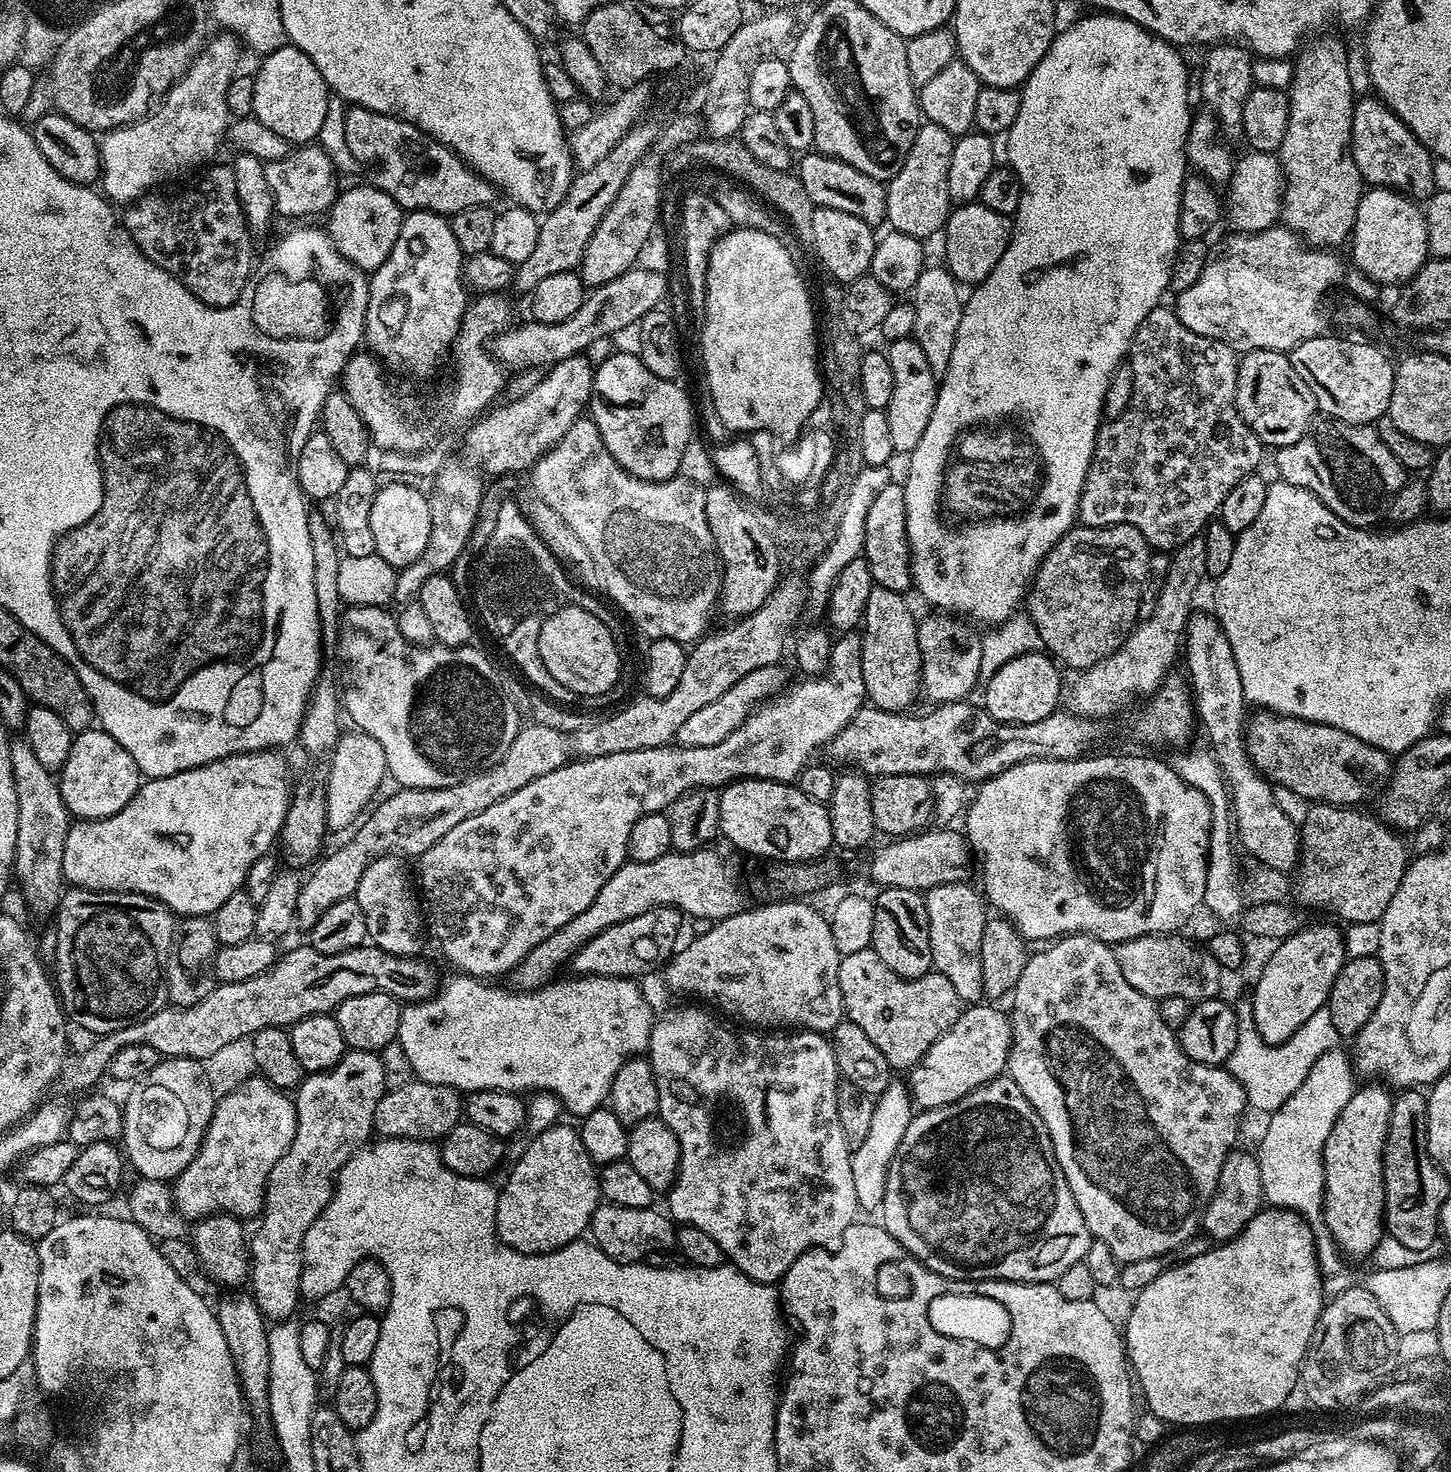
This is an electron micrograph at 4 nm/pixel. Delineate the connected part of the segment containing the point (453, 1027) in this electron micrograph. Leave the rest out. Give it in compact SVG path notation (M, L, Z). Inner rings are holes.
M456 974L453 977L453 980L444 989L441 987L431 998L409 1003L401 1011L398 1048L404 1051L404 1056L408 1059L409 1066L416 1071L413 1073L417 1080L425 1080L431 1084L445 1084L456 1089L461 1094L471 1094L482 1090L498 1090L499 1092L515 1092L517 1094L550 1092L567 1111L569 1108L576 1115L576 1118L583 1118L596 1108L601 1107L609 1099L612 1083L614 1082L614 1074L618 1074L618 1070L622 1070L624 1063L648 1051L648 1043L652 1037L654 1011L647 1004L646 999L643 998L642 990L635 979L626 976L577 975L572 978L576 980L566 980L562 984L553 982L545 987L536 989L535 992L521 992L519 990L509 990L507 987L505 987L506 989L491 988L488 985L491 983L481 982L479 979L463 974Z

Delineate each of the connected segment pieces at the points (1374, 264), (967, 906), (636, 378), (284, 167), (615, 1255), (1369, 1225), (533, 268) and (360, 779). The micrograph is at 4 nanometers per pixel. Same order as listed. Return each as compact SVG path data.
M1369 187L1358 202L1356 224L1352 227L1350 237L1352 256L1357 266L1380 284L1400 286L1411 280L1430 256L1424 213L1425 209L1403 192Z
M965 882L938 886L928 889L924 896L930 926L932 967L949 980L950 986L954 986L962 1002L976 1002L984 996L979 946L986 921L985 905L982 903L981 893L977 889L976 893L970 885L971 883Z
M616 350L595 365L590 418L598 426L606 450L631 476L670 480L679 473L692 440L694 404L678 385L676 380L663 380L646 370L639 355L633 353Z
M300 146L281 160L269 160L265 163L266 179L273 192L275 212L295 218L316 216L327 213L338 195L336 188L336 164L324 148Z
M601 1202L596 1205L592 1215L591 1239L611 1260L621 1262L640 1262L653 1254L671 1253L676 1246L676 1228L673 1221L663 1211L660 1213L658 1208L614 1206Z
M1370 1082L1367 1084L1370 1085L1366 1088L1357 1087L1355 1091L1353 1091L1350 1102L1346 1102L1346 1106L1342 1106L1338 1118L1332 1123L1330 1138L1326 1138L1326 1146L1324 1147L1324 1210L1322 1213L1322 1224L1323 1227L1327 1228L1328 1233L1332 1235L1332 1241L1336 1243L1336 1247L1340 1249L1345 1257L1371 1257L1379 1246L1380 1241L1383 1240L1386 1235L1386 1221L1384 1219L1384 1147L1386 1146L1386 1138L1388 1137L1388 1127L1390 1126L1390 1114L1392 1113L1394 1096L1383 1083Z
M648 123L636 124L620 139L618 146L614 146L614 150L610 150L610 154L602 158L602 162L577 171L573 175L572 185L564 201L540 220L538 243L534 246L530 258L515 265L511 291L531 294L538 286L538 282L552 277L553 274L562 274L580 268L584 251L591 236L598 229L602 216L610 209L614 198L617 198L624 180L634 169L635 164L647 154L658 139L658 128L656 130L654 125Z
M351 730L343 733L330 754L330 770L326 775L327 784L327 829L340 832L348 826L353 827L365 810L373 803L378 788L384 776L388 774L385 751L376 738L371 738L365 732Z

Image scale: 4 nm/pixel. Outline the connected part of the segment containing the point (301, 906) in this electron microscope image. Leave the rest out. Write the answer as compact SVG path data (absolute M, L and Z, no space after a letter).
M401 787L396 791L400 792L386 797L380 805L377 803L367 813L368 821L364 820L352 833L357 832L341 848L329 856L323 855L311 865L308 873L312 873L303 877L298 894L296 924L299 927L304 927L304 930L312 929L314 922L318 922L318 918L322 918L322 914L326 914L326 910L330 910L334 902L353 899L358 882L366 870L368 861L373 857L399 854L404 858L419 858L426 850L430 850L430 846L434 846L434 842L446 838L446 834L450 834L450 830L454 830L458 822L474 818L472 812L430 812L434 798L432 788Z

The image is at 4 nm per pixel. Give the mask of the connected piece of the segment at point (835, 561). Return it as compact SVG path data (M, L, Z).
M861 467L858 478L854 478L854 486L850 486L850 494L846 498L846 506L842 506L842 522L838 522L838 530L830 542L828 551L822 554L822 558L807 573L806 576L806 600L809 605L820 610L827 609L828 596L836 585L838 574L842 574L842 569L854 558L864 555L864 543L866 542L866 514L870 511L870 506L874 503L883 488L890 483L888 476L889 469Z

